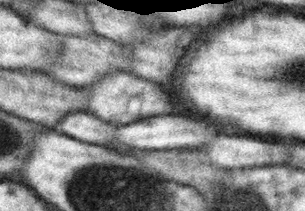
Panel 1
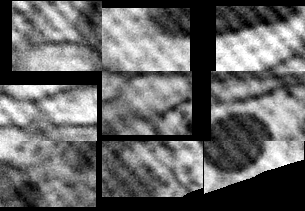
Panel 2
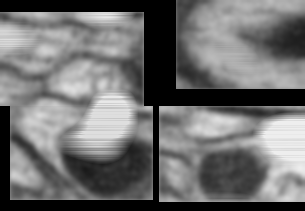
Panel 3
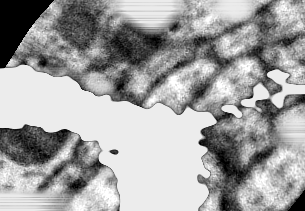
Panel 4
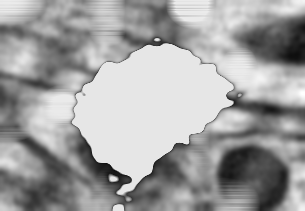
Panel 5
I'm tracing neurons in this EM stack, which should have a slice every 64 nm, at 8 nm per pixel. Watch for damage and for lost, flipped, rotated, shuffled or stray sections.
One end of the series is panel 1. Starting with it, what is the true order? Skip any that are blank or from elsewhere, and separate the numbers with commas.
1, 3, 5, 4, 2

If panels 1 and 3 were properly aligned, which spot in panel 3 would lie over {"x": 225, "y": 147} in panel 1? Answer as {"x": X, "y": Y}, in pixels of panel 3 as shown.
{"x": 208, "y": 121}

